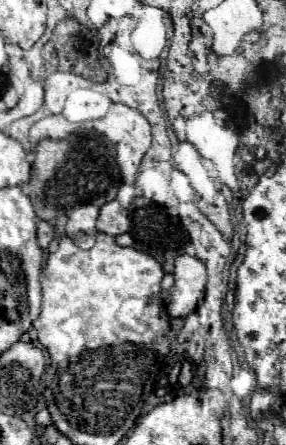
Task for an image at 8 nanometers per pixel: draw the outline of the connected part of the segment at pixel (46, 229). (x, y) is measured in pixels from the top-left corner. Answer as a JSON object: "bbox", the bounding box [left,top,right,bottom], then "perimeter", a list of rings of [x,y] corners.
{"bbox":[38,220,54,250],"perimeter":[[[40,220],[40,222],[38,222],[38,246],[46,250],[52,238],[54,238],[54,228],[52,228],[52,224]]]}

